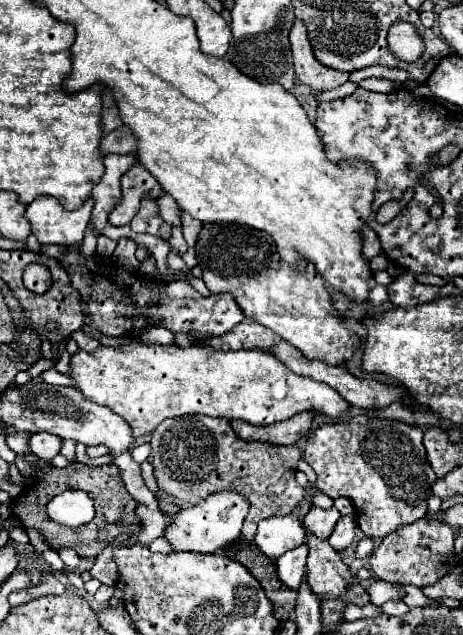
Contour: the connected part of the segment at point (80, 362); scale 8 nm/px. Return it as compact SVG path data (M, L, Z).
M132 341L126 347L112 349L100 345L92 353L78 351L72 355L72 371L70 375L76 381L76 389L80 389L86 399L110 407L114 413L118 413L130 427L134 437L152 433L154 427L158 427L168 417L180 417L180 415L210 415L210 417L224 417L228 421L240 419L250 425L266 427L284 419L290 419L298 411L314 411L324 413L326 417L342 417L348 413L348 403L334 391L330 385L314 381L310 377L296 375L290 371L282 361L278 361L268 351L212 351L206 347L188 347L180 349L176 345L142 345Z

